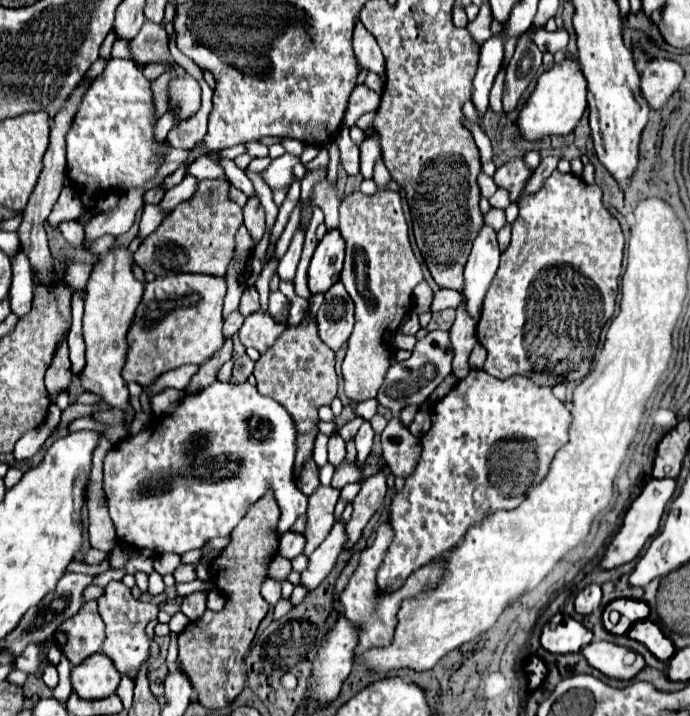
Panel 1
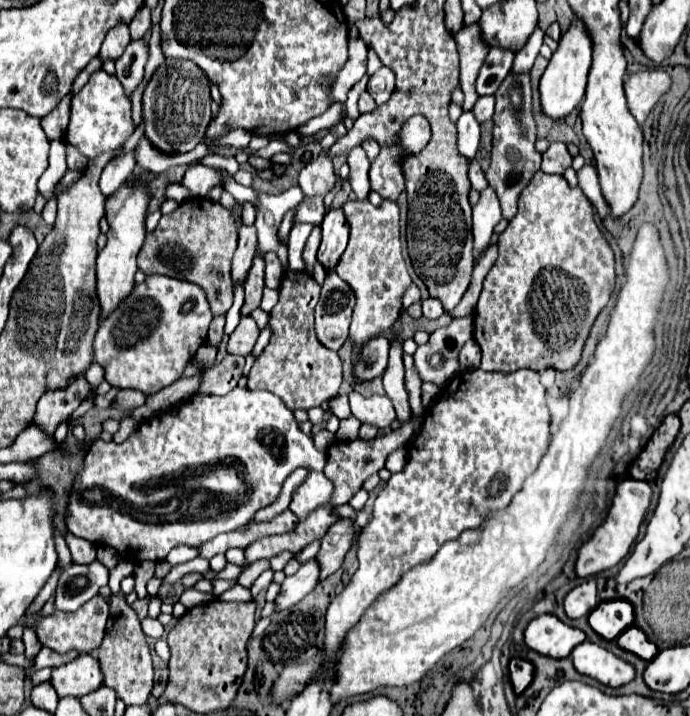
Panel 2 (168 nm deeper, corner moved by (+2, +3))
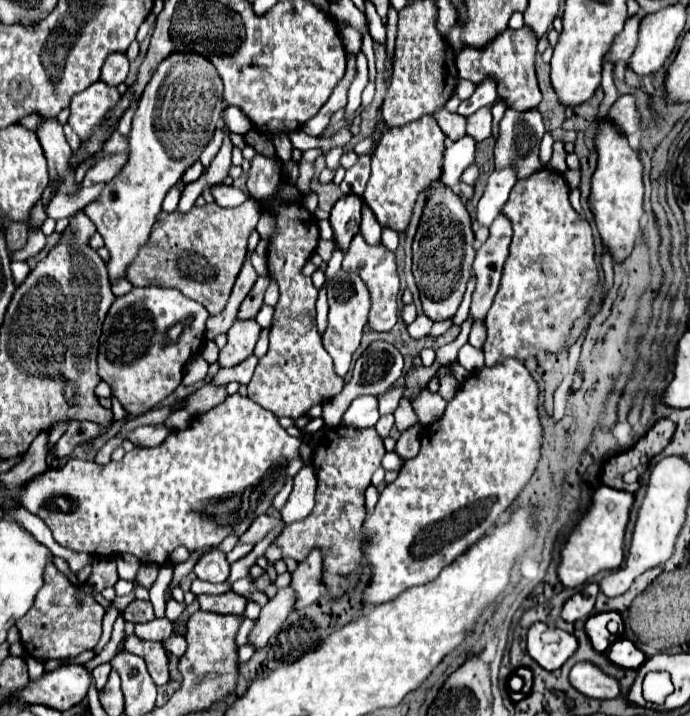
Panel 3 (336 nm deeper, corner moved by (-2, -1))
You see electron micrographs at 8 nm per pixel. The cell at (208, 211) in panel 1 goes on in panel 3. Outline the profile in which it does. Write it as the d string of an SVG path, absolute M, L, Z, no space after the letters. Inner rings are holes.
M249 197L239 207L219 207L217 203L193 207L189 213L159 213L147 245L139 251L127 269L127 279L135 287L159 285L175 287L183 295L199 301L211 315L217 315L227 305L237 273L245 261L247 237L259 221L261 205Z

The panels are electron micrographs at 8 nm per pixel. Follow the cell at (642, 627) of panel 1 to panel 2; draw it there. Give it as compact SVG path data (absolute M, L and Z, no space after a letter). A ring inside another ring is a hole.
M631 625L629 629L625 629L625 631L615 639L615 643L617 643L623 651L629 651L629 653L641 657L643 661L651 661L651 659L655 657L655 653L659 651L659 649L645 637L645 633L643 633L639 627L635 627L635 625Z

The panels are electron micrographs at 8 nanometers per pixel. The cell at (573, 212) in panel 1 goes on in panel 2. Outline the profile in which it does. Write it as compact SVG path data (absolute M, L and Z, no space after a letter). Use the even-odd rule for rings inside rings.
M537 171L533 175L533 179L527 183L527 187L521 191L517 215L511 219L511 223L507 225L507 229L499 235L499 243L497 245L499 245L499 259L495 261L495 265L491 267L491 271L485 277L483 291L481 291L477 309L475 309L475 331L473 331L473 339L479 343L479 347L483 351L481 369L483 371L511 373L511 371L517 371L517 369L523 369L523 367L533 369L533 371L541 371L541 369L547 369L547 367L565 371L565 369L575 367L579 363L579 359L581 359L581 349L583 349L583 343L585 343L585 339L587 339L587 335L591 331L591 325L593 325L595 317L599 315L599 311L607 305L609 295L611 295L611 291L615 287L613 251L607 245L603 233L599 231L599 227L597 227L597 223L593 219L593 205L587 201L587 197L583 195L583 191L579 187L571 189L567 185L567 181L565 181L563 175L549 175L549 173Z

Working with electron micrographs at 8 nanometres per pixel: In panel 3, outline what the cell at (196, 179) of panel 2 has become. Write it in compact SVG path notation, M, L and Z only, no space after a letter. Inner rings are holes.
M221 183L211 186L211 193L217 205L221 207L235 207L245 201L247 195L232 185L226 186Z

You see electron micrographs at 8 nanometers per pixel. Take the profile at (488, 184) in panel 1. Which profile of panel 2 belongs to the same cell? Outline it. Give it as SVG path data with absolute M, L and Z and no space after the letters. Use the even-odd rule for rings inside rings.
M475 159L469 163L469 181L471 181L471 187L477 191L483 191L487 187L487 179Z

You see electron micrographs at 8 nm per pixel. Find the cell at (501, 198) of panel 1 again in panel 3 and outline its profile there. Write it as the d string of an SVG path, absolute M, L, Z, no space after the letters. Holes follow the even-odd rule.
M501 169L501 171L491 173L485 193L477 205L477 223L479 225L489 227L501 215L503 205L509 199L509 191L513 189L515 183L517 183L515 171L511 171L511 169Z

